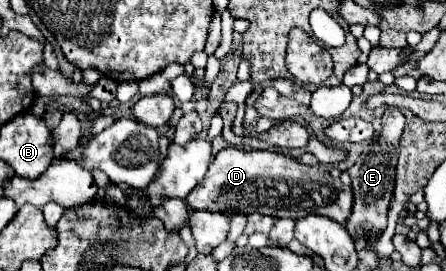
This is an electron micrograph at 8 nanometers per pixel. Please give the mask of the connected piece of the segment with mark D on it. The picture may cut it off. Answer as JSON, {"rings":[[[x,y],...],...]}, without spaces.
{"rings":[[[226,147],[218,151],[210,163],[206,179],[194,187],[184,199],[194,211],[210,211],[232,215],[266,213],[272,217],[302,219],[308,215],[324,215],[338,223],[346,223],[352,211],[352,189],[334,179],[320,167],[300,165],[296,159],[276,151],[252,151]]]}

